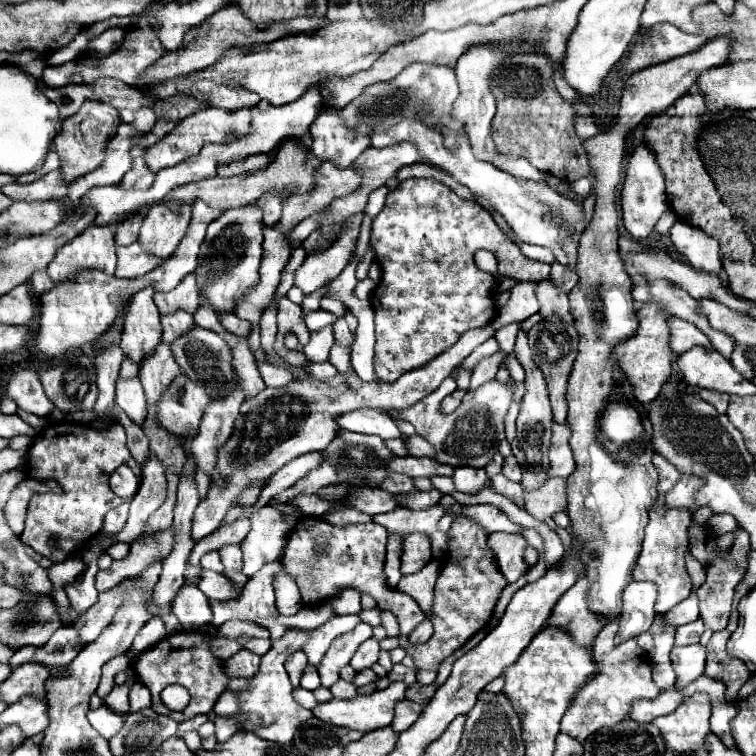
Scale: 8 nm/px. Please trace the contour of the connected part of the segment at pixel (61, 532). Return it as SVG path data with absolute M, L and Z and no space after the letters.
M70 421L46 427L28 451L28 477L36 481L54 479L62 491L32 495L26 527L20 535L22 543L32 547L40 557L52 561L64 561L78 547L86 545L86 541L100 531L104 515L126 501L112 493L109 486L111 474L120 465L140 469L126 447L126 431L120 423L114 423L104 431L94 431L88 425Z

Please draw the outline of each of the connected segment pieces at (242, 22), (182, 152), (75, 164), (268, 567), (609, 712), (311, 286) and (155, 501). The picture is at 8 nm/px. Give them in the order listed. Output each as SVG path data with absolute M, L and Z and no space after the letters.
M238 3L228 5L220 11L216 11L212 17L208 17L208 21L200 23L196 29L190 29L184 37L184 49L178 49L174 53L166 53L156 65L152 65L144 77L140 77L140 81L150 81L150 83L160 83L160 81L168 81L168 79L178 79L184 77L188 73L196 73L204 67L210 67L214 63L220 61L220 57L226 55L228 49L232 47L244 47L248 53L254 51L256 45L270 45L272 41L278 41L282 37L288 35L298 35L298 33L314 33L322 27L322 19L318 15L300 15L296 19L288 19L288 21L278 21L268 25L266 29L258 29L254 27L254 23L244 15L242 7Z
M218 107L200 109L192 115L188 115L186 119L182 119L166 137L162 137L158 143L154 143L146 151L148 167L158 173L160 169L172 167L172 165L184 161L186 157L190 157L192 153L198 153L208 143L226 143L226 141L232 141L232 137L248 135L250 133L250 123L252 123L250 107L242 107L238 111L224 111L224 109L218 109Z
M84 101L78 115L72 115L64 121L62 131L54 137L54 147L62 161L60 171L64 173L64 177L68 177L68 181L78 179L78 177L98 169L104 163L108 139L112 139L116 135L116 127L120 123L122 121L120 121L118 111L114 107L110 107L106 103L98 103L98 101Z
M280 561L266 563L246 585L238 599L234 601L208 601L212 611L212 627L218 627L230 619L254 619L278 615L274 607L274 573L282 569Z
M610 621L596 635L592 643L592 653L598 665L598 673L592 677L592 681L588 681L588 685L584 685L584 689L580 689L580 693L576 693L560 723L560 729L564 733L572 733L580 741L584 741L588 735L592 735L602 727L628 719L634 701L654 699L660 693L660 689L656 689L656 683L652 681L652 667L648 655L638 647L634 639L614 645L616 631L618 631L618 621Z
M364 213L350 217L348 231L340 239L336 239L328 249L310 251L306 255L304 263L296 271L296 285L300 285L304 293L320 289L324 281L330 281L340 273L340 269L344 269L344 265L348 263L348 257L352 257L352 245L356 243L356 237L360 233L362 217Z
M148 453L146 463L142 467L142 481L140 489L134 495L130 503L130 517L120 533L116 533L114 541L132 543L136 537L140 537L146 529L148 517L166 501L166 477L164 477L164 465L154 455Z

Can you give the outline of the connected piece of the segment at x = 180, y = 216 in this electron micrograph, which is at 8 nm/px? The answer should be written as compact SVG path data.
M192 203L180 205L178 211L172 211L168 205L152 205L146 213L144 225L140 229L140 243L160 257L170 257L182 237L186 235L192 215Z

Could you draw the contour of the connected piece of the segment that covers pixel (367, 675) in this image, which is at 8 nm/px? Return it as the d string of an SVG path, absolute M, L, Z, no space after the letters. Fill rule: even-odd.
M362 669L356 673L356 679L354 679L354 685L356 687L362 687L362 685L368 685L368 683L374 683L378 677L372 669Z

